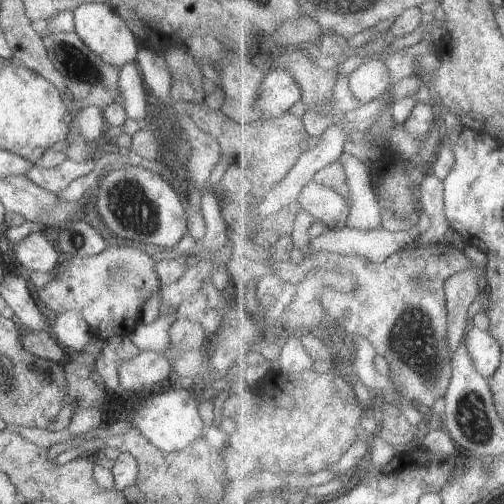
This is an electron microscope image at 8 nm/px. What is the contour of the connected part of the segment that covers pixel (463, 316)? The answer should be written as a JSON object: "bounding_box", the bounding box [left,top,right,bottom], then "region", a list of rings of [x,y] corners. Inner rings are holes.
{"bounding_box":[446,243,490,354],"region":[[[469,243],[465,248],[472,259],[472,268],[455,274],[447,282],[446,297],[449,306],[449,341],[453,354],[467,340],[471,327],[470,306],[481,298],[481,277],[490,257],[479,247]]]}

